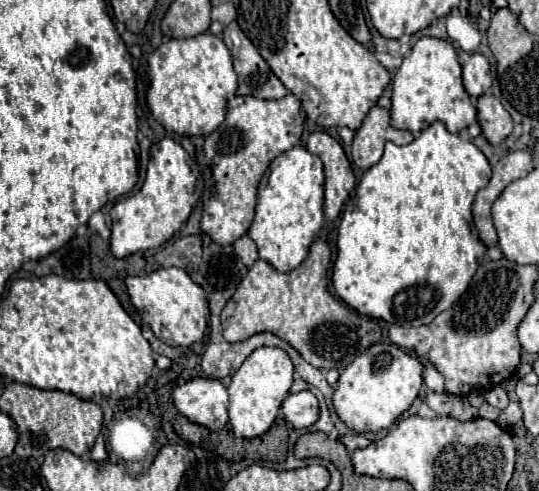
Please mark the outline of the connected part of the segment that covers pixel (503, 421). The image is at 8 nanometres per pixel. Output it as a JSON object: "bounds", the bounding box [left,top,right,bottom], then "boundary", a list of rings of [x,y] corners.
{"bounds":[496,402,522,428],"boundary":[[[510,402],[508,408],[500,412],[500,416],[496,418],[496,422],[498,422],[502,428],[508,428],[508,426],[514,426],[520,418],[522,418],[522,412],[520,412],[518,402]]]}

